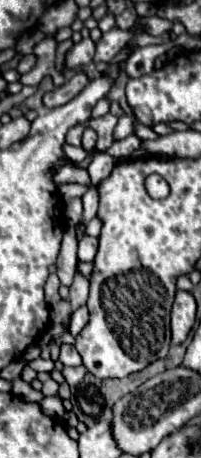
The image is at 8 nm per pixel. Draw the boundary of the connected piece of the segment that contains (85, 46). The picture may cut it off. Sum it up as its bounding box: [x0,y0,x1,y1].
[64,29,94,69]

